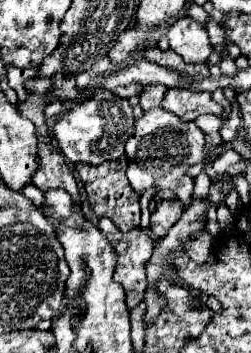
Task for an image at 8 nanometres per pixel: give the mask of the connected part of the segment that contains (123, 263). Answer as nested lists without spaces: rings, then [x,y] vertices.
[[[99,218],[99,228],[105,232],[107,240],[119,254],[115,280],[125,288],[127,306],[133,310],[143,300],[147,288],[145,262],[151,258],[155,240],[143,228],[121,232],[107,218]]]

